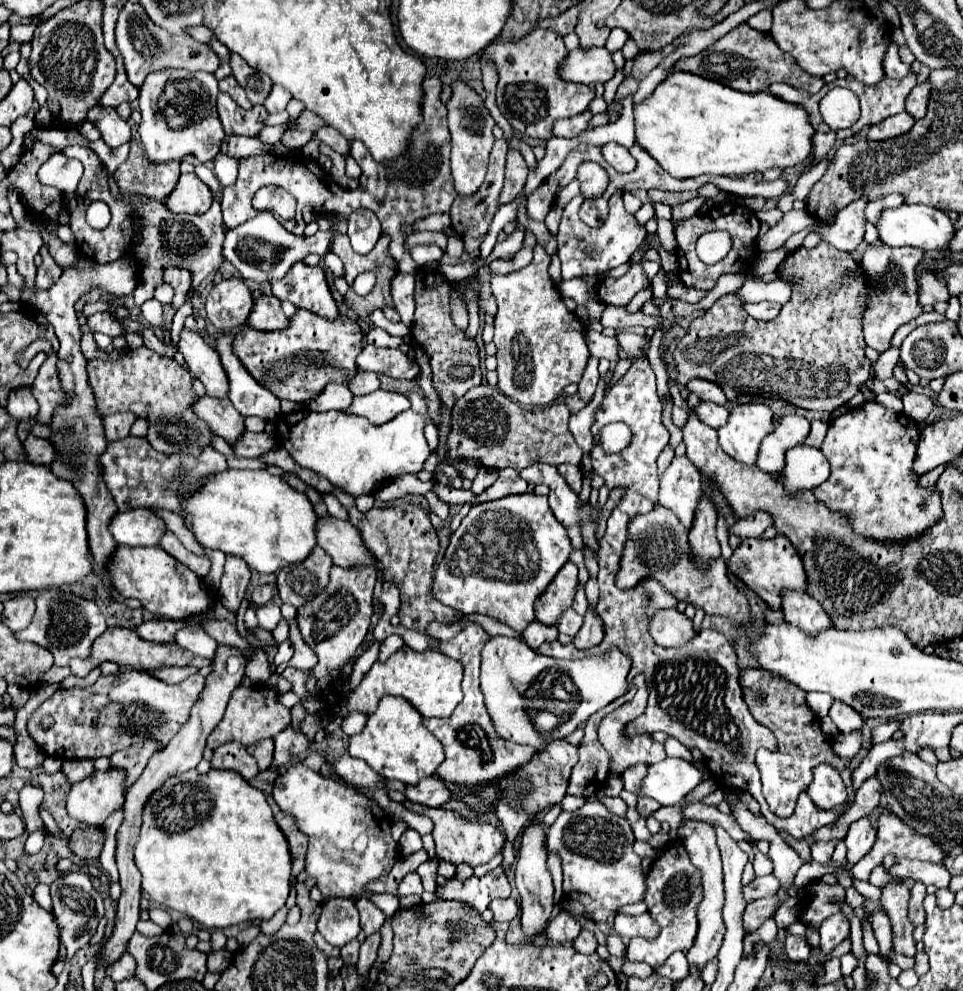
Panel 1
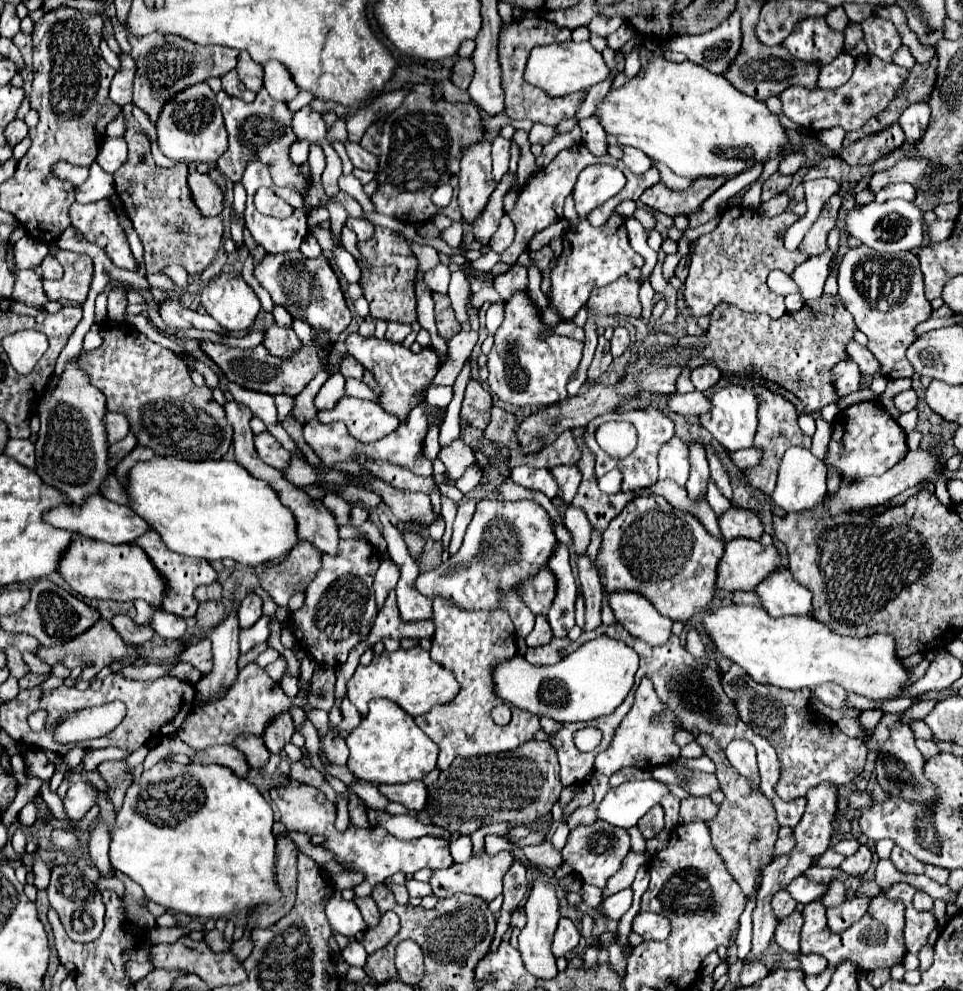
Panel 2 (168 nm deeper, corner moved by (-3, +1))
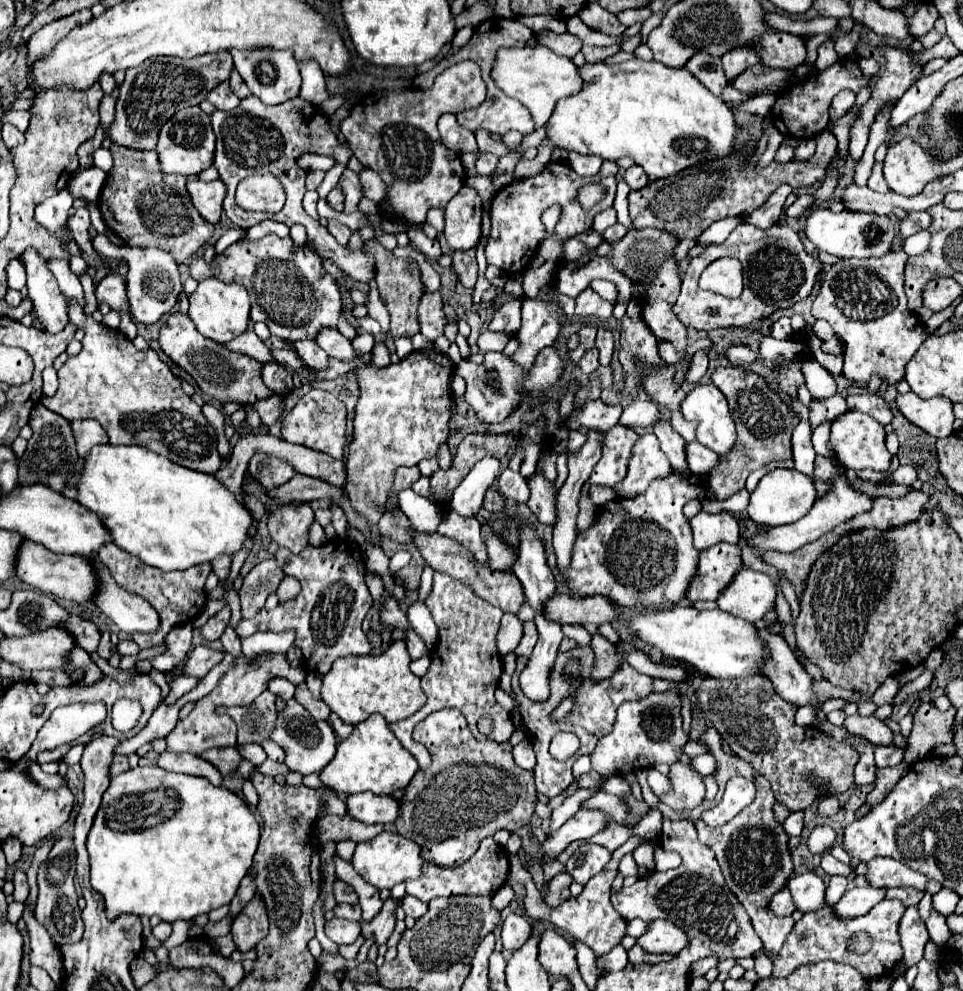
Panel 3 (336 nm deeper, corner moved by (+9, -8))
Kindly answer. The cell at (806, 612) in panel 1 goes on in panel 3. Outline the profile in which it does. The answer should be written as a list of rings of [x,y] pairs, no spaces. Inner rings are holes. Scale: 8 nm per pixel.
[[[742,568],[734,582],[722,598],[718,598],[718,608],[730,612],[738,618],[758,622],[776,606],[776,582],[764,574],[750,568]]]

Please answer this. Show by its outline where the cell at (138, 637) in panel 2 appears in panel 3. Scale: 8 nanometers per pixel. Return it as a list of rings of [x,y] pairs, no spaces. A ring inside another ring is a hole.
[[[70,616],[70,620],[66,622],[66,630],[74,634],[74,638],[78,640],[78,646],[84,648],[88,654],[98,650],[100,644],[100,630],[96,628],[94,622],[84,620],[80,616]]]

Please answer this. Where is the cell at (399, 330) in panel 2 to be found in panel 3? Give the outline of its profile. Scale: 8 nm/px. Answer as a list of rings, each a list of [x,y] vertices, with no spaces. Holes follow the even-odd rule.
[[[378,340],[376,346],[372,348],[372,360],[376,366],[388,366],[390,364],[390,352],[388,352],[384,340]]]

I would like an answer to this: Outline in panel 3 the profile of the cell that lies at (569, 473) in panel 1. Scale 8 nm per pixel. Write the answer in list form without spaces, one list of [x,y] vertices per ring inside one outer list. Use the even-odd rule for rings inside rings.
[[[536,474],[530,478],[528,486],[530,486],[530,500],[528,500],[530,510],[538,516],[540,522],[554,524],[556,522],[556,508],[554,508],[556,486],[554,486],[554,482]]]

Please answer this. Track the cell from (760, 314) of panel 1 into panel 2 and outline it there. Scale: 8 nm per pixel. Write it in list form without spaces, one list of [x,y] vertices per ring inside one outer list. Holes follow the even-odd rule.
[[[748,207],[726,209],[718,227],[708,235],[698,237],[692,247],[690,275],[684,283],[684,299],[692,309],[692,315],[702,317],[708,315],[718,303],[730,303],[742,311],[766,313],[772,319],[782,317],[786,313],[784,297],[772,293],[764,281],[772,269],[792,273],[808,259],[808,255],[800,249],[788,251],[782,243],[782,231],[798,219],[800,217],[792,211],[784,211],[782,215],[768,219],[760,211]]]

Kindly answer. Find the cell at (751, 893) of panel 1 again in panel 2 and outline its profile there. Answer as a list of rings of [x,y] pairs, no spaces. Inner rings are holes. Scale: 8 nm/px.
[[[802,875],[802,877],[796,877],[788,887],[786,887],[786,891],[790,893],[790,895],[794,895],[794,899],[798,901],[798,903],[810,903],[810,901],[816,901],[816,899],[822,899],[824,895],[826,895],[826,891],[828,891],[828,887],[830,885],[826,885],[826,883],[816,883],[816,881],[812,881],[812,879],[808,879],[806,875]]]

